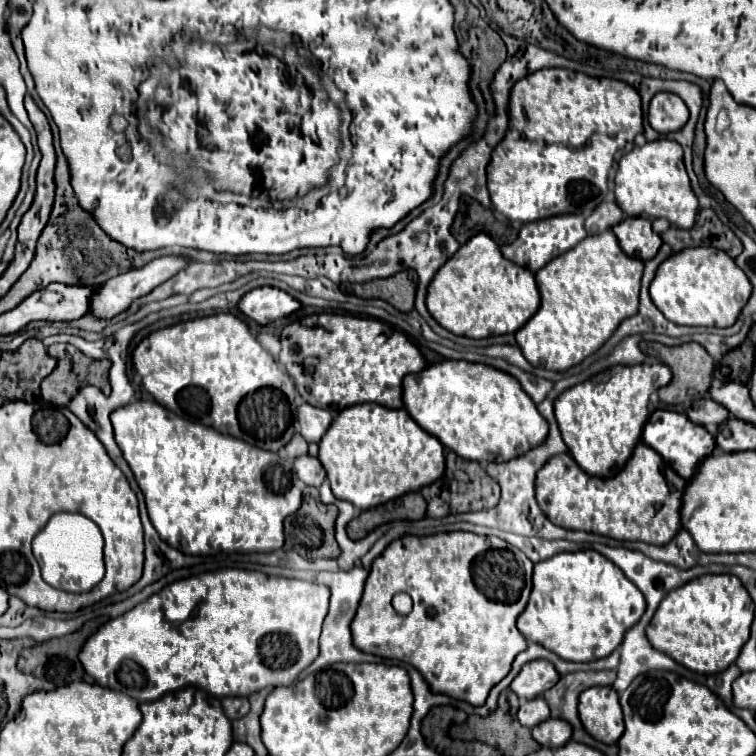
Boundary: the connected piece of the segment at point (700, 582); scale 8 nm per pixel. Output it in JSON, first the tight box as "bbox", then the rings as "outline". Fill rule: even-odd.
{"bbox":[646,574,754,674],"outline":[[[706,574],[666,594],[646,628],[646,636],[656,650],[664,652],[688,670],[718,674],[736,662],[746,638],[750,636],[752,618],[754,602],[750,602],[750,594],[742,590],[742,582],[738,582],[738,578]]]}

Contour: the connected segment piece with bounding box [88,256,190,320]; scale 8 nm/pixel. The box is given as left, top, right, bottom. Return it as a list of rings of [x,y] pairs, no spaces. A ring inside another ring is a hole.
[[[164,256],[164,258],[156,258],[152,262],[148,262],[146,266],[142,266],[142,270],[130,270],[126,274],[120,274],[116,278],[110,278],[106,284],[102,284],[98,290],[94,290],[92,298],[90,298],[90,310],[88,314],[92,314],[94,318],[104,318],[110,320],[122,312],[126,312],[130,308],[130,304],[146,294],[150,294],[158,284],[166,282],[168,278],[172,278],[178,270],[182,270],[182,266],[188,266],[190,262],[186,258],[178,258],[178,256]]]

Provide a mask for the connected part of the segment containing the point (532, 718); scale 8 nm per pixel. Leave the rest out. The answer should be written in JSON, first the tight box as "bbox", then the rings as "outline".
{"bbox":[518,696,550,728],"outline":[[[542,696],[526,702],[520,702],[520,710],[518,710],[518,722],[526,728],[534,728],[536,724],[544,722],[550,716],[550,710],[546,706],[546,700]]]}

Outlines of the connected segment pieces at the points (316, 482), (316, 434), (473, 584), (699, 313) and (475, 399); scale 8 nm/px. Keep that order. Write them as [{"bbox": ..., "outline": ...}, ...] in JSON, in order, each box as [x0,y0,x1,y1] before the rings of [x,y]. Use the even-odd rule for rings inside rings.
[{"bbox":[294,454,326,488],"outline":[[[308,454],[298,456],[294,460],[294,470],[296,470],[298,478],[308,486],[316,486],[318,488],[326,478],[326,470],[320,464],[320,460],[314,458],[314,456],[308,456]]]},{"bbox":[298,404,332,442],"outline":[[[302,404],[298,408],[298,422],[300,422],[300,432],[308,442],[320,442],[324,432],[332,424],[332,412],[324,408],[316,408],[312,404]]]},{"bbox":[350,532,534,706],"outline":[[[472,532],[436,536],[406,534],[390,542],[372,562],[364,584],[364,596],[350,624],[354,646],[368,654],[412,664],[432,692],[464,700],[472,706],[482,706],[492,686],[510,672],[516,654],[526,650],[526,638],[518,632],[516,618],[526,608],[532,590],[532,566],[534,564],[526,554],[500,538],[484,538]],[[398,592],[406,592],[414,602],[412,612],[406,616],[392,608],[392,598]]]},{"bbox":[650,248,752,326],"outline":[[[690,248],[664,260],[650,284],[652,302],[658,310],[678,326],[732,326],[752,294],[750,280],[736,262],[714,248]]]},{"bbox":[404,360,548,464],"outline":[[[446,360],[428,366],[422,374],[406,376],[404,408],[422,430],[436,436],[446,448],[480,464],[518,458],[548,436],[548,422],[520,382],[508,372],[484,364]]]}]

